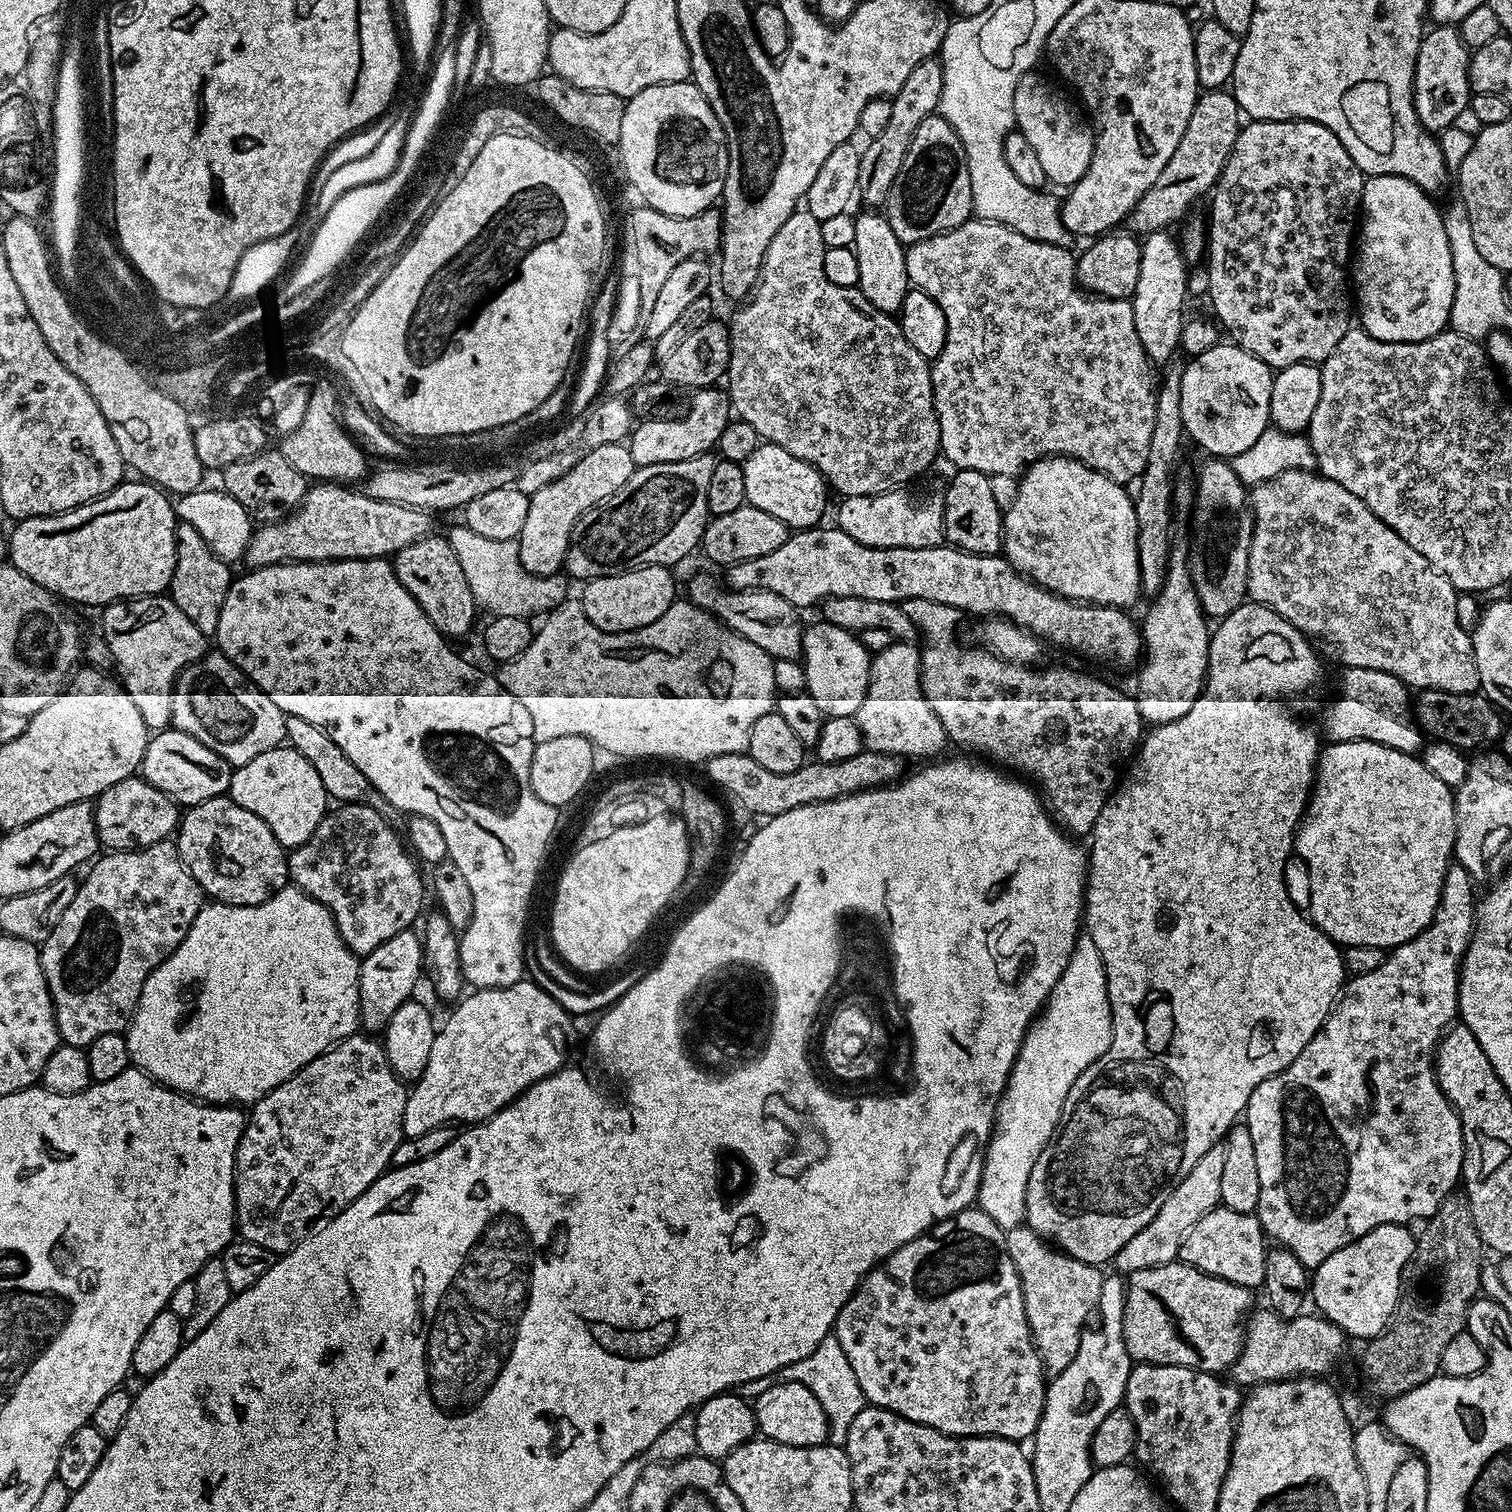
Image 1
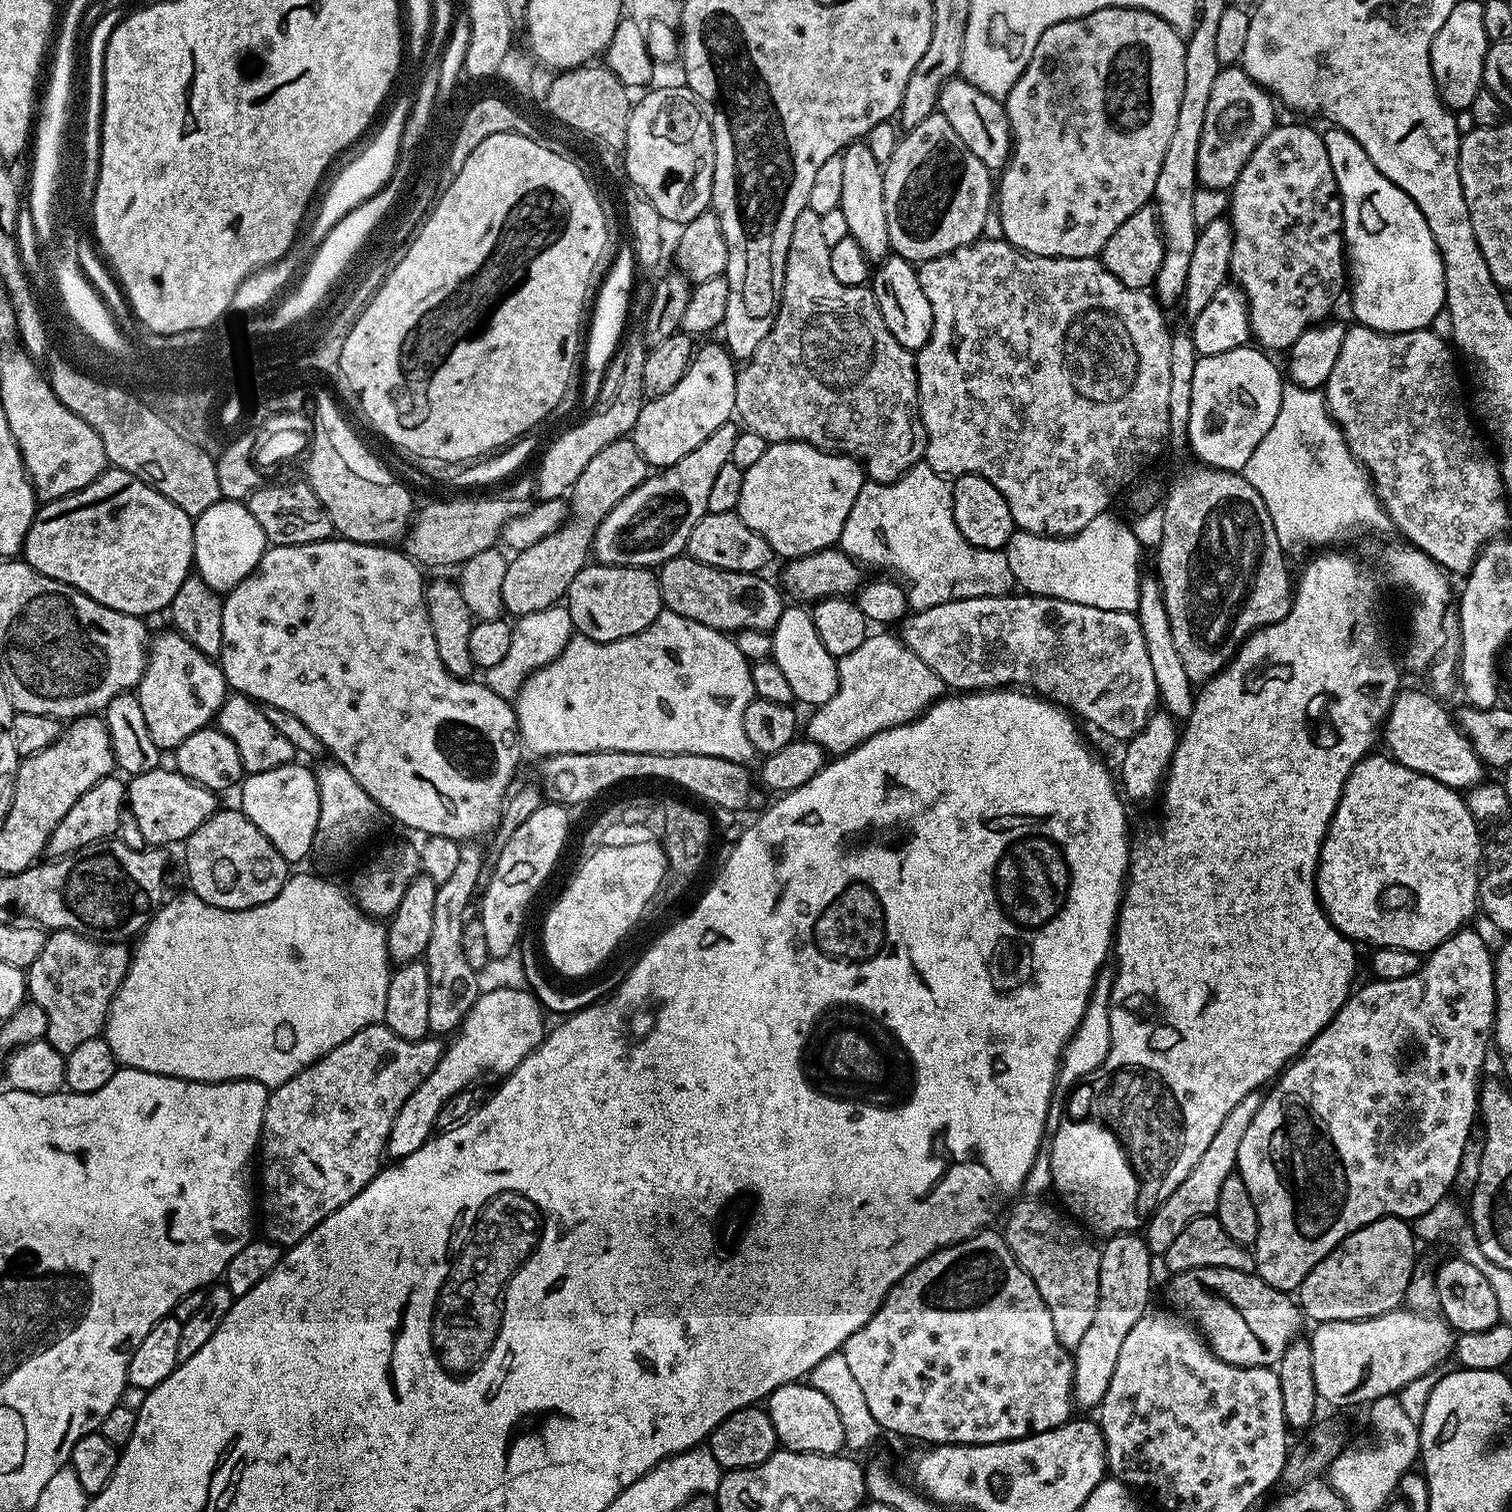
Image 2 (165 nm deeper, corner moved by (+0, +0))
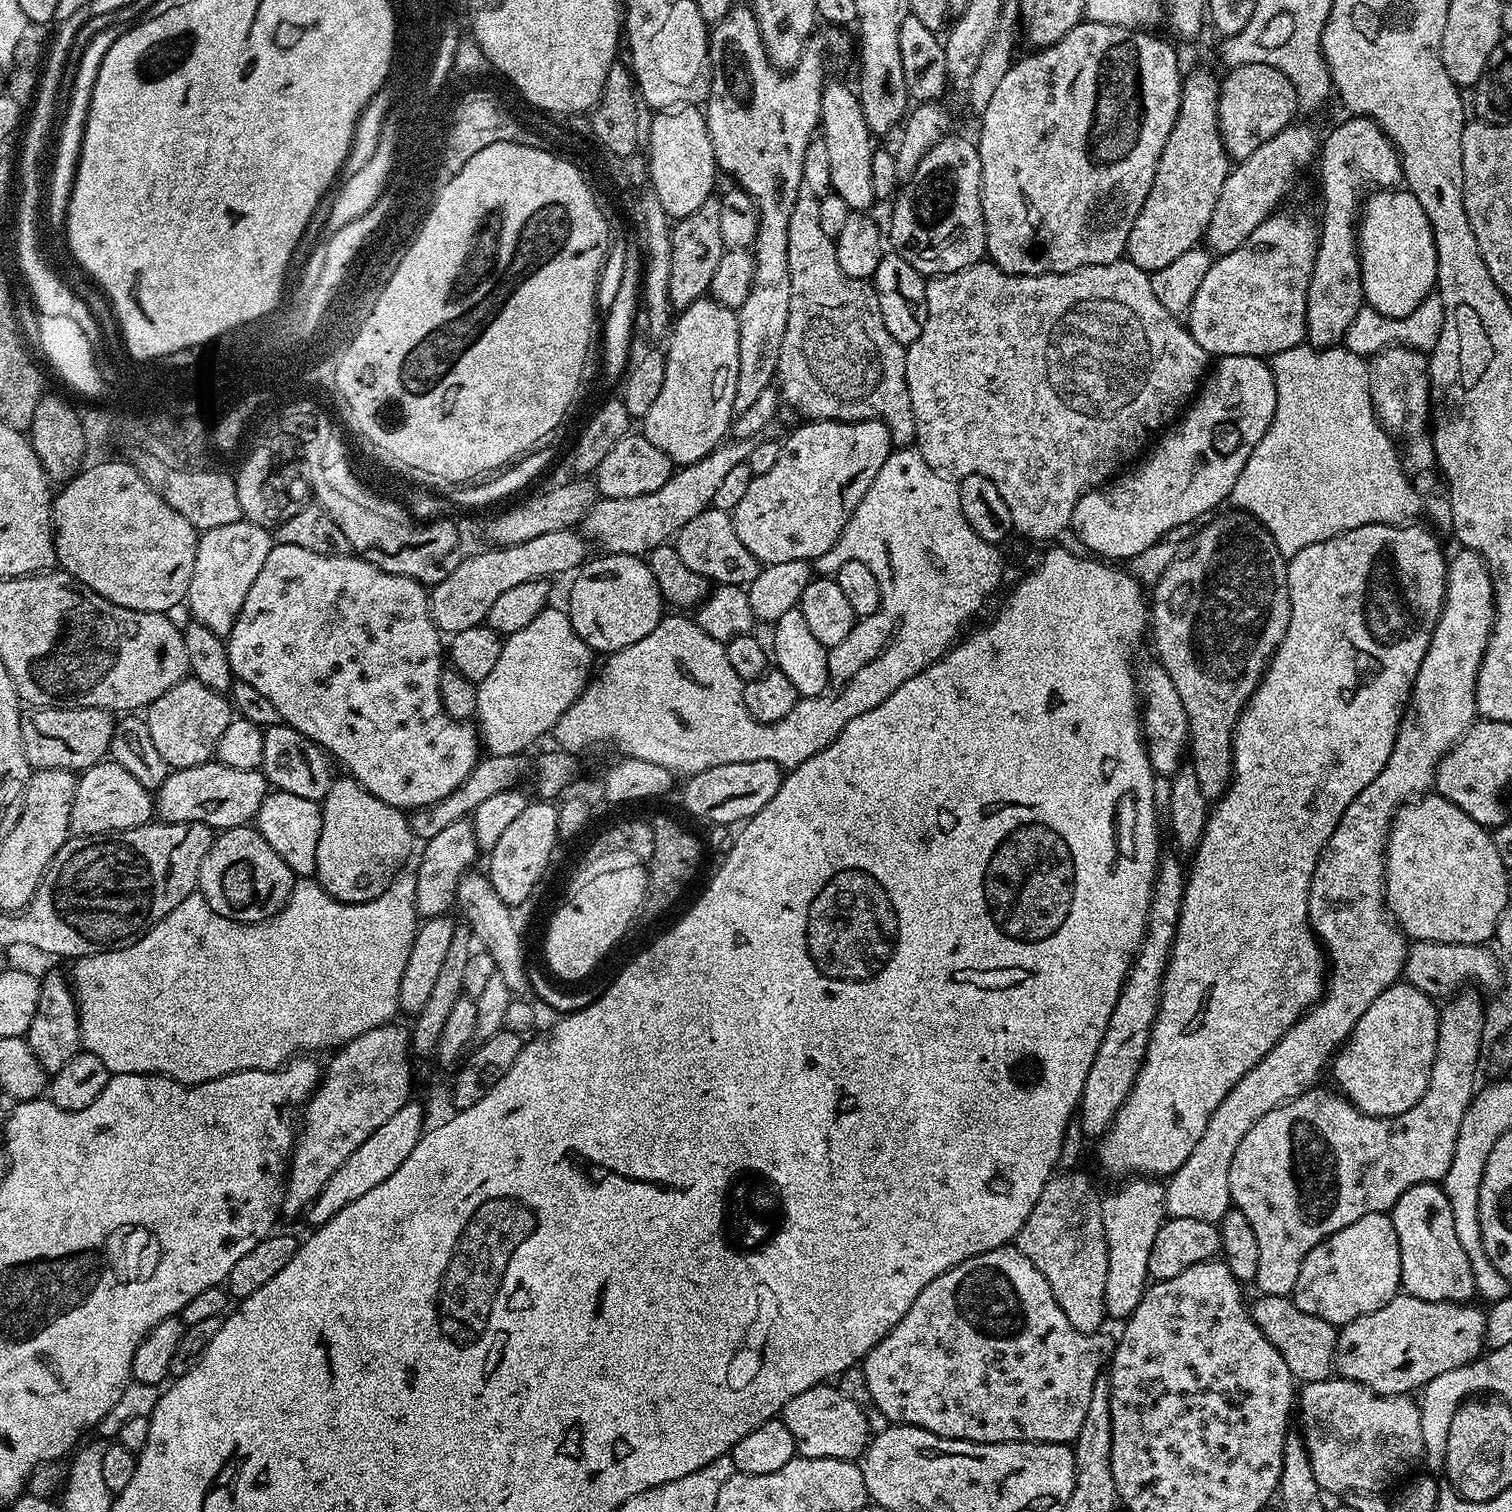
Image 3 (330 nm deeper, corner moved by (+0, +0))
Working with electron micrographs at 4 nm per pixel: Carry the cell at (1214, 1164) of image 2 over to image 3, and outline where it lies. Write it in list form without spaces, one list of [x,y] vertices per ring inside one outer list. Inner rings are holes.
[[[1460,548],[1457,553],[1456,557],[1448,560],[1448,585],[1442,614],[1430,638],[1426,658],[1422,658],[1422,666],[1412,687],[1412,695],[1408,698],[1408,707],[1400,717],[1400,729],[1396,735],[1394,750],[1378,778],[1374,778],[1374,782],[1370,782],[1370,786],[1366,786],[1366,790],[1362,790],[1362,794],[1358,794],[1358,798],[1354,798],[1350,806],[1346,806],[1334,834],[1329,838],[1324,853],[1316,863],[1310,886],[1308,923],[1326,949],[1326,960],[1330,965],[1330,983],[1327,985],[1326,995],[1296,1021],[1293,1028],[1276,1043],[1274,1050],[1270,1050],[1270,1054],[1266,1054],[1266,1058],[1262,1058],[1258,1066],[1254,1066],[1254,1070],[1247,1072],[1233,1086],[1230,1094],[1226,1094],[1226,1098],[1222,1098],[1210,1122],[1206,1122],[1206,1134],[1198,1138],[1194,1154],[1190,1154],[1190,1158],[1186,1158],[1186,1162],[1182,1162],[1182,1166],[1173,1172],[1167,1181],[1164,1189],[1164,1210],[1171,1218],[1198,1218],[1202,1222],[1219,1225],[1223,1216],[1233,1207],[1230,1194],[1230,1162],[1234,1162],[1234,1154],[1242,1138],[1246,1138],[1250,1126],[1254,1126],[1254,1122],[1270,1114],[1270,1110],[1313,1087],[1319,1081],[1316,1079],[1319,1078],[1320,1071],[1323,1068],[1325,1071],[1334,1053],[1354,1030],[1358,1018],[1362,1018],[1362,1014],[1370,1010],[1370,1002],[1374,1002],[1374,998],[1378,998],[1382,990],[1401,979],[1409,941],[1394,923],[1384,903],[1384,849],[1392,827],[1392,817],[1399,808],[1425,795],[1433,787],[1436,767],[1440,764],[1441,758],[1476,723],[1476,679],[1492,633],[1492,624],[1496,620],[1496,598],[1488,565],[1478,553],[1471,552],[1469,548]]]

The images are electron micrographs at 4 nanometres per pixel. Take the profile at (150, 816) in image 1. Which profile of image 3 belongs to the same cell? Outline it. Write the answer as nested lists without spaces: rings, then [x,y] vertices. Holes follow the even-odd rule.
[[[209,762],[169,771],[162,786],[154,792],[154,812],[165,824],[202,822],[213,830],[243,828],[255,821],[269,791],[269,782],[259,770],[234,770],[234,766]]]

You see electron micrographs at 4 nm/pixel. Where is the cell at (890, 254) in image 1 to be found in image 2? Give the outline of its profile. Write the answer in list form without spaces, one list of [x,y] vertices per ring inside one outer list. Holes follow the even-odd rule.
[[[867,142],[849,144],[842,153],[842,215],[846,218],[848,235],[862,246],[869,262],[880,262],[889,255],[892,243],[890,230],[886,230],[886,202],[884,201],[884,170],[870,154]]]

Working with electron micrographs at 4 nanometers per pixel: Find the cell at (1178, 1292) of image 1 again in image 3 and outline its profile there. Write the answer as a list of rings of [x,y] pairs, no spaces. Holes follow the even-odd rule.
[[[1263,1294],[1257,1297],[1250,1304],[1252,1320],[1260,1327],[1262,1334],[1266,1334],[1278,1354],[1282,1354],[1286,1366],[1290,1366],[1292,1377],[1304,1384],[1329,1379],[1336,1366],[1337,1329],[1322,1318],[1314,1318],[1314,1314],[1306,1314],[1306,1310],[1298,1310],[1289,1297]]]

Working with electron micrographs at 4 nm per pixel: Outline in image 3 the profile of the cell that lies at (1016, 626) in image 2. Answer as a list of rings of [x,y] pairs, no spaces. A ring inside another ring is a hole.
[[[1151,662],[1138,672],[1138,695],[1142,701],[1142,731],[1148,746],[1148,757],[1153,772],[1168,778],[1175,775],[1183,763],[1182,754],[1186,752],[1188,734],[1188,715],[1170,674],[1158,662]]]

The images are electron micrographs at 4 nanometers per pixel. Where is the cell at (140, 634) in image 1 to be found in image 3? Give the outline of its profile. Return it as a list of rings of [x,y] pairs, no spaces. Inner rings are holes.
[[[191,678],[178,681],[173,688],[166,690],[166,694],[162,694],[146,709],[146,721],[151,741],[158,753],[162,754],[162,758],[168,763],[169,769],[172,770],[209,763],[216,755],[218,738],[222,738],[226,726],[230,726],[233,719],[234,708],[225,693],[210,690],[210,686],[202,686],[202,682]]]

